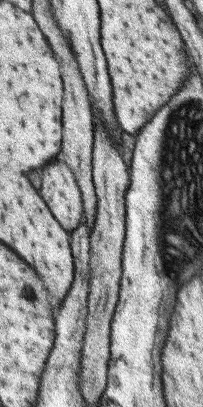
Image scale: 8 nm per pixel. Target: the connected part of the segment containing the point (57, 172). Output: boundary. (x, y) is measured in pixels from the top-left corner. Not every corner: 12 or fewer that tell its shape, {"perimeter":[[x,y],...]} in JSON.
{"perimeter":[[70,167],[42,171],[46,206],[65,230],[82,223],[82,193]]}

